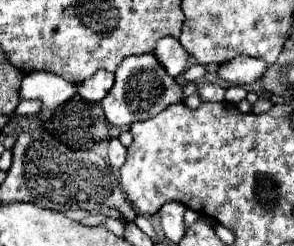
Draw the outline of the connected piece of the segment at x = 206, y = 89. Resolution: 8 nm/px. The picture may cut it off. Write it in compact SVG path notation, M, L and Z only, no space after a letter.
M204 83L200 85L198 89L198 95L202 101L222 101L224 99L224 93L220 93L220 97L216 97L214 91L224 91L220 85L212 85L212 83Z

